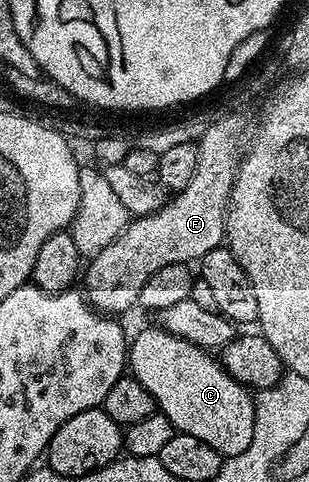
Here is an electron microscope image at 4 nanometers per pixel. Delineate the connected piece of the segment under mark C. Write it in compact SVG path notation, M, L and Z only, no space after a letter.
M158 327L143 329L129 341L130 376L136 377L141 387L145 387L149 395L153 395L158 412L166 415L169 423L173 423L175 432L194 435L197 439L201 439L201 443L209 443L209 447L213 447L217 452L232 457L245 451L245 447L249 447L249 439L253 439L255 403L247 386L234 381L223 370L222 364L211 357L214 356L208 350Z

